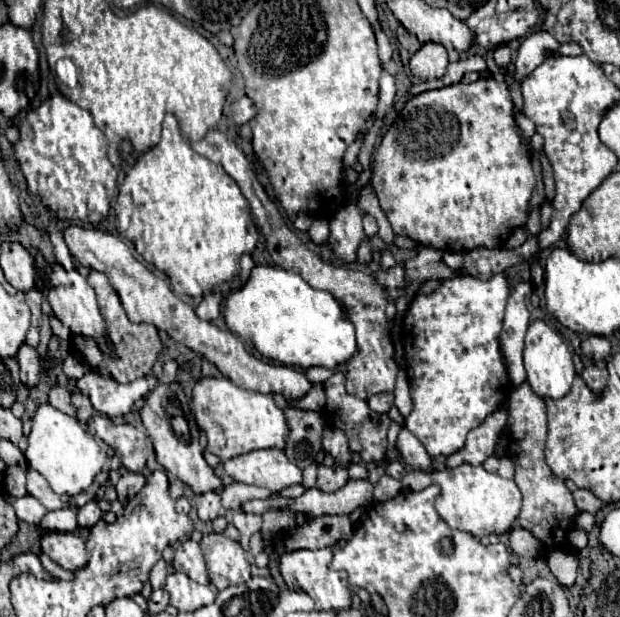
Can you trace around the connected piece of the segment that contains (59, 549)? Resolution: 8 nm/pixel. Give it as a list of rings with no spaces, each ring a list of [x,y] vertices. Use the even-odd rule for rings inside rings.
[[[46,533],[40,539],[42,551],[68,571],[76,571],[88,561],[84,541],[76,533]]]

